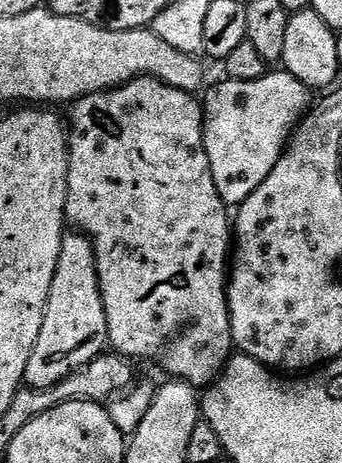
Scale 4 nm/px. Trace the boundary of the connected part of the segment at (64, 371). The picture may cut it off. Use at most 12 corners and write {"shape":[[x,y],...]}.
{"shape":[[65,233],[25,383],[105,353],[92,241]]}

